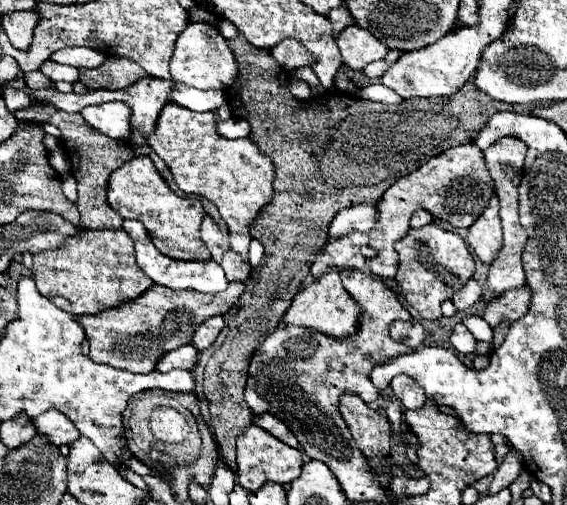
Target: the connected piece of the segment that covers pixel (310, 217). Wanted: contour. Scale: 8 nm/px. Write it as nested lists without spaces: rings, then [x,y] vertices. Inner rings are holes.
[[[240,33],[234,39],[226,39],[238,63],[238,81],[226,87],[226,101],[232,109],[232,115],[250,123],[250,141],[254,141],[262,153],[266,153],[274,163],[274,199],[258,213],[254,225],[250,227],[252,237],[256,237],[266,247],[266,259],[252,269],[250,277],[244,281],[246,289],[234,307],[228,311],[226,319],[226,339],[218,351],[208,359],[204,371],[204,393],[210,403],[214,437],[220,447],[222,461],[236,471],[236,437],[242,429],[252,423],[252,411],[244,401],[244,385],[248,379],[248,363],[258,345],[268,333],[272,333],[292,303],[292,297],[300,291],[306,281],[314,257],[328,241],[330,221],[338,211],[366,203],[380,201],[386,189],[396,183],[400,177],[412,173],[424,165],[430,157],[464,143],[474,143],[478,129],[498,111],[516,111],[514,105],[490,99],[474,85],[474,77],[450,97],[434,99],[410,99],[400,105],[384,105],[376,101],[364,101],[350,97],[348,93],[326,91],[322,97],[308,101],[296,99],[288,89],[288,71],[270,55],[270,49],[258,49],[250,45]]]

